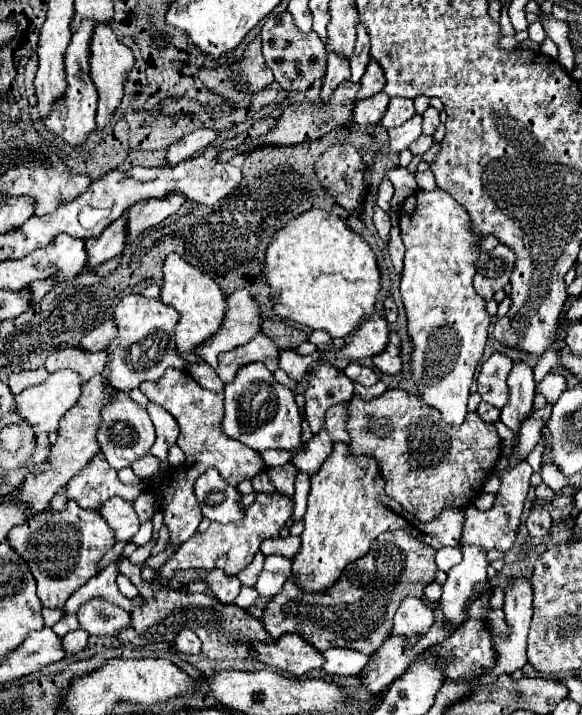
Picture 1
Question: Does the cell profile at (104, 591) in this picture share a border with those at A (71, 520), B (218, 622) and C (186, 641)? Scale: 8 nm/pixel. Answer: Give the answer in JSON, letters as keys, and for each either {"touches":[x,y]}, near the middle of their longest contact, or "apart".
{"A":{"touches":[78,588]},"B":{"touches":[141,603]},"C":"apart"}

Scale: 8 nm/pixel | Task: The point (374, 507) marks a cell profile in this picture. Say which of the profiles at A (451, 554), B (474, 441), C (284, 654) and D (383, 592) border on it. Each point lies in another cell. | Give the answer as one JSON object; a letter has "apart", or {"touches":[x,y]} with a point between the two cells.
{"A":{"touches":[446,546]},"B":{"touches":[391,498]},"C":"apart","D":{"touches":[364,556]}}

